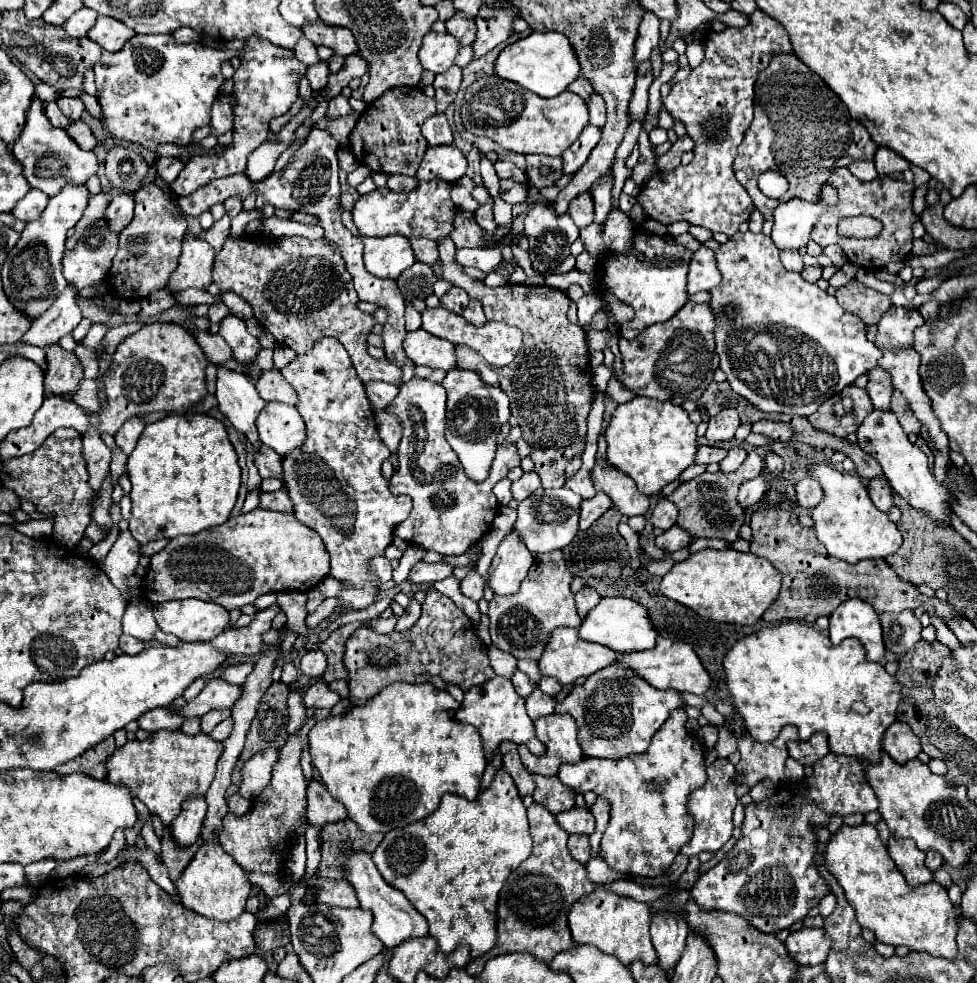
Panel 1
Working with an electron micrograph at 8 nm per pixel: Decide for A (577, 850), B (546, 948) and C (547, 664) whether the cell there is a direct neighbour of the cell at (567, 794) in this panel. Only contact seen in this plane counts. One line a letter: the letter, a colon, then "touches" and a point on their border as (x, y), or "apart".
A: apart
B: touches (545, 807)
C: apart

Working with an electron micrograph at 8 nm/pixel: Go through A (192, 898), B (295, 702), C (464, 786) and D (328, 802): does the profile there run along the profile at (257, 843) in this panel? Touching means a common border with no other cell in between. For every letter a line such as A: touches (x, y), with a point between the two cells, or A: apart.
A: touches (232, 858)
B: touches (298, 729)
C: touches (307, 735)
D: touches (305, 798)

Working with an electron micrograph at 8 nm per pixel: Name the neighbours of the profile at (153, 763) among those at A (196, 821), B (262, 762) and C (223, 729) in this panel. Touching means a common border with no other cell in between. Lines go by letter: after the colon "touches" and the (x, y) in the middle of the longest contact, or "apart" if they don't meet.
A: touches (181, 806)
B: apart
C: touches (214, 739)

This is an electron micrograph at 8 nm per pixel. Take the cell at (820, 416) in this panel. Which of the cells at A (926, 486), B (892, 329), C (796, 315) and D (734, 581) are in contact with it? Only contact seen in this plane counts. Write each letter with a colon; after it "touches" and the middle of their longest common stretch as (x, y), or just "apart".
A: touches (864, 419)
B: apart
C: touches (829, 398)
D: apart

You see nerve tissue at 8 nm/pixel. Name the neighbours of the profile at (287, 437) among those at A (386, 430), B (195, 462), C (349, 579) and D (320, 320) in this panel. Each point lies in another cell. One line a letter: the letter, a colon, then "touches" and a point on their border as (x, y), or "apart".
A: apart
B: apart
C: touches (305, 429)
D: apart

